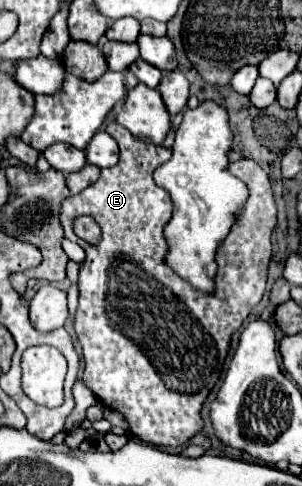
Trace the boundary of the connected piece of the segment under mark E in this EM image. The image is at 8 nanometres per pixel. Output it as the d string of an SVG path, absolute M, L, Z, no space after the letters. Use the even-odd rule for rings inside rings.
M116 121L106 125L106 133L110 133L120 147L118 165L102 169L102 175L94 185L86 187L78 195L64 199L66 203L60 207L60 225L64 227L66 239L78 243L86 251L86 259L84 263L80 263L78 277L80 303L74 313L74 331L84 353L82 383L100 401L104 401L102 405L120 411L128 421L130 431L144 443L180 447L202 431L204 421L200 417L200 411L210 389L216 385L222 373L230 339L264 295L268 265L272 257L270 235L276 227L276 203L268 175L252 159L242 159L230 165L230 173L234 173L248 185L250 197L240 219L230 229L230 235L220 245L220 251L216 255L216 293L200 293L176 273L168 271L168 267L164 265L168 245L162 231L172 215L172 199L164 189L156 187L152 173L158 165L170 159L170 149L136 139L126 127L118 125ZM76 215L90 215L102 227L102 241L98 245L88 245L80 237L76 237L76 233L72 231L72 219Z

